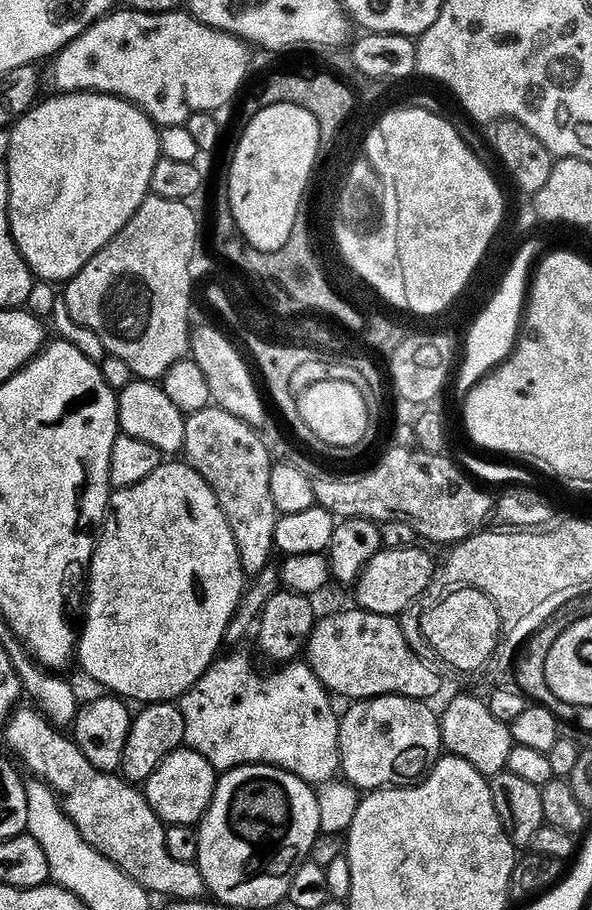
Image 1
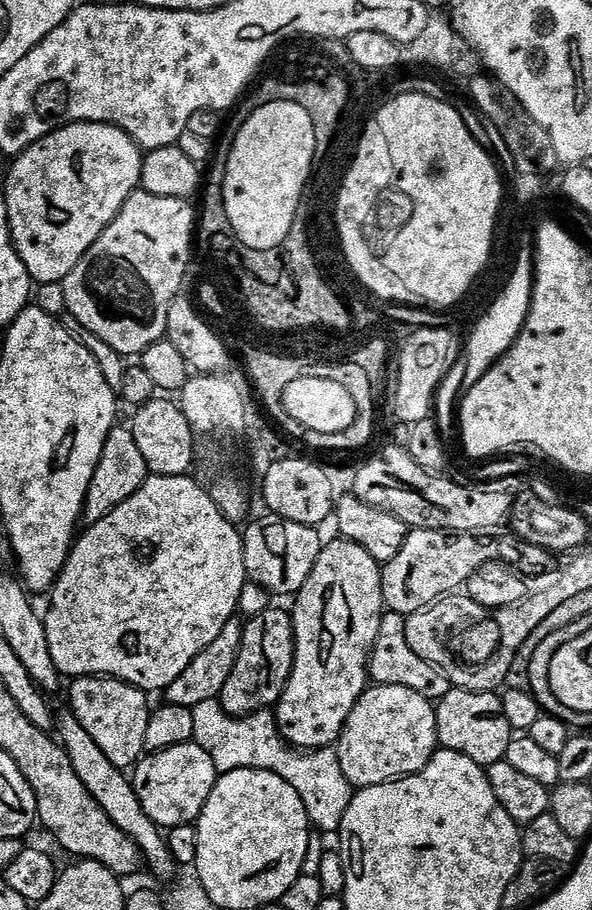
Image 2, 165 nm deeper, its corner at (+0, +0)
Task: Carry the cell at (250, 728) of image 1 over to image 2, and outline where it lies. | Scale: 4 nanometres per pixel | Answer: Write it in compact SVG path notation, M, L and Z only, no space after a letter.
M219 700L202 702L192 709L192 740L210 754L217 773L264 768L278 774L278 778L290 782L290 786L298 790L298 798L302 798L302 806L306 806L308 823L315 831L317 828L320 832L339 833L354 789L346 774L342 774L342 762L338 762L335 747L297 750L280 735L280 726L271 711L256 712L243 718L231 716L224 712Z

